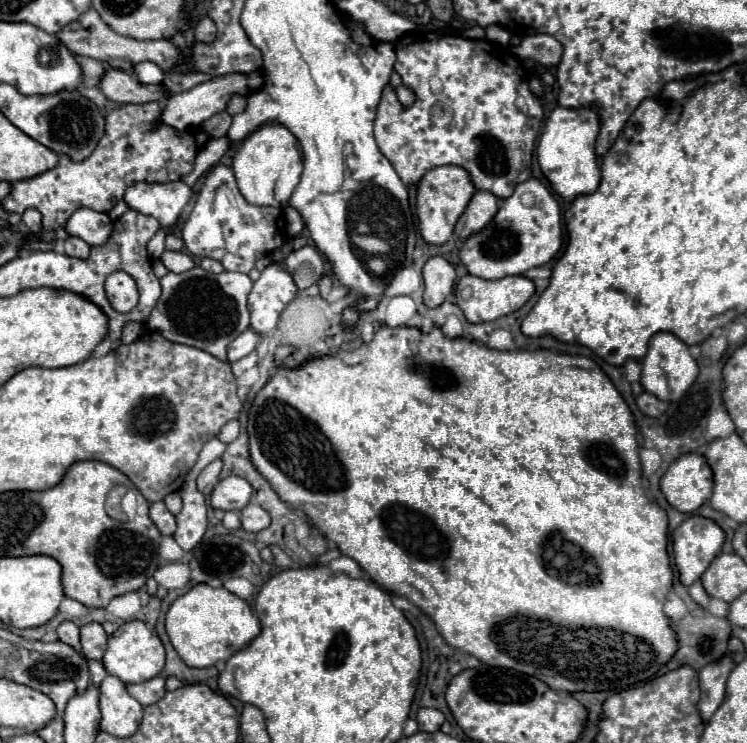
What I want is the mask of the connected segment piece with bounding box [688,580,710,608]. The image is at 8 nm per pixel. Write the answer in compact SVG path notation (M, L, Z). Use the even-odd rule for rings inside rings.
M696 580L690 588L688 588L688 594L690 594L690 598L696 602L696 604L700 604L702 608L708 608L708 594L704 592L704 588L702 588L702 584L700 584L700 580Z

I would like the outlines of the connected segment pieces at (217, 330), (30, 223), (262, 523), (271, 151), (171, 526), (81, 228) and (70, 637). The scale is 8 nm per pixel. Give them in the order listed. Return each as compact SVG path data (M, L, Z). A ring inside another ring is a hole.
M194 266L188 272L168 272L162 280L162 296L152 310L146 326L158 330L166 340L200 348L218 360L226 360L226 346L250 326L246 298L252 290L252 280L242 272L212 274Z
M28 208L24 214L22 214L22 222L26 224L26 228L30 232L38 232L40 230L40 220L42 220L42 214L36 210L36 208Z
M250 502L244 510L240 510L240 522L244 530L260 532L270 524L270 514L264 508L260 508L258 504Z
M264 124L244 138L242 146L232 158L232 170L236 174L238 190L250 204L284 208L302 174L302 156L298 140L282 124Z
M154 502L150 504L150 518L156 524L156 528L166 536L172 534L176 530L176 520L174 514L170 510L166 510L164 502Z
M78 208L68 224L66 224L66 232L70 236L78 236L82 240L86 240L90 246L98 246L98 244L106 244L106 240L110 238L110 232L114 228L114 222L110 220L108 214L104 212L94 212L90 208Z
M62 622L58 628L56 628L56 634L58 634L58 640L74 646L76 650L80 650L80 630L74 622Z

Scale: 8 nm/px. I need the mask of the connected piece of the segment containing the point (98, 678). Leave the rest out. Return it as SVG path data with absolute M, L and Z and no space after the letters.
M88 660L88 666L91 673L91 680L94 681L92 683L94 685L100 685L107 675L103 664L96 660Z

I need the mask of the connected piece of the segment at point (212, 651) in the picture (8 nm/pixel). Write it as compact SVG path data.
M198 584L174 600L166 614L166 632L174 650L188 666L208 668L218 660L228 660L234 652L248 646L260 634L260 622L250 606L224 586L212 588L208 584Z

